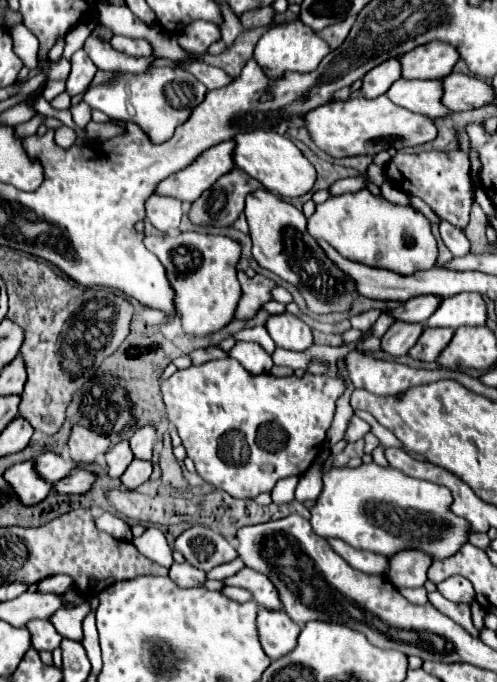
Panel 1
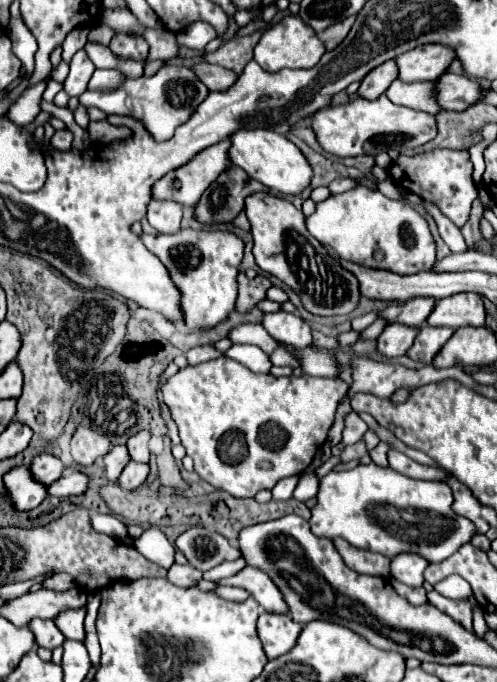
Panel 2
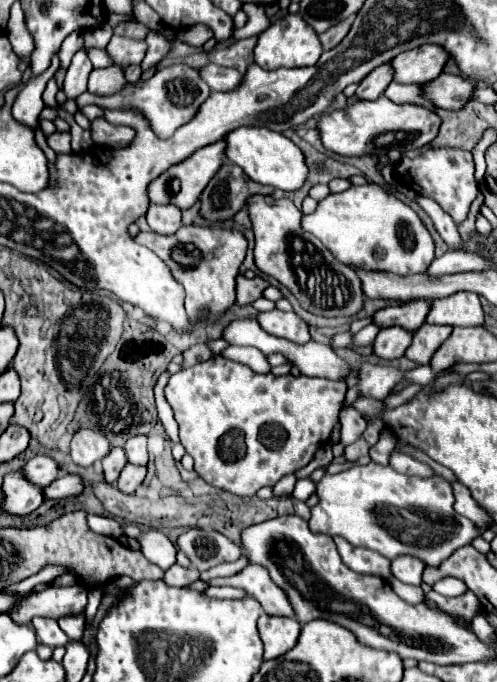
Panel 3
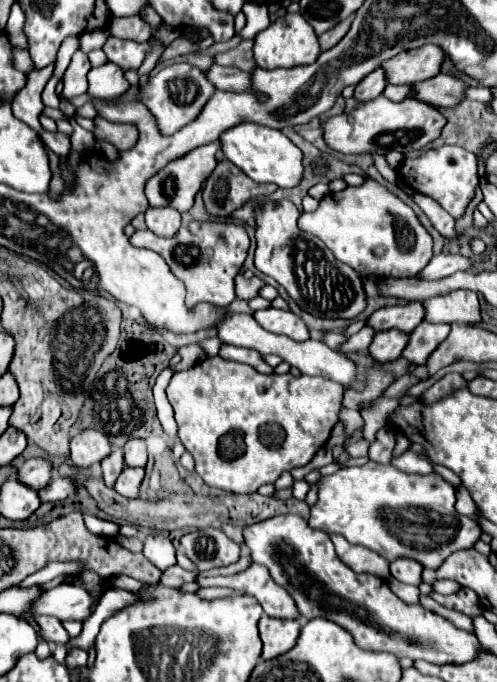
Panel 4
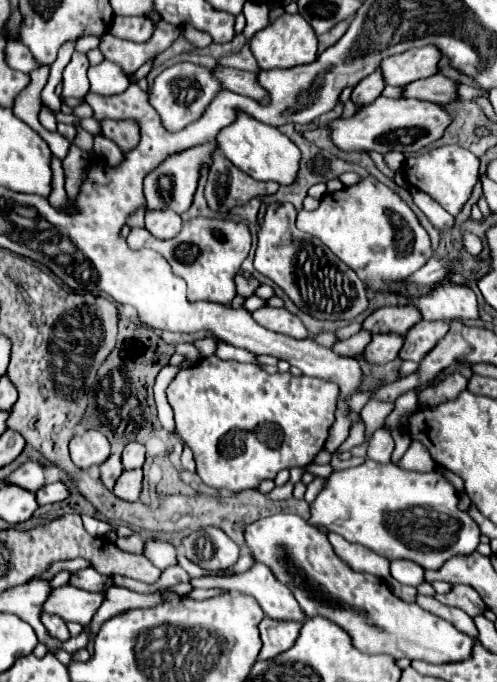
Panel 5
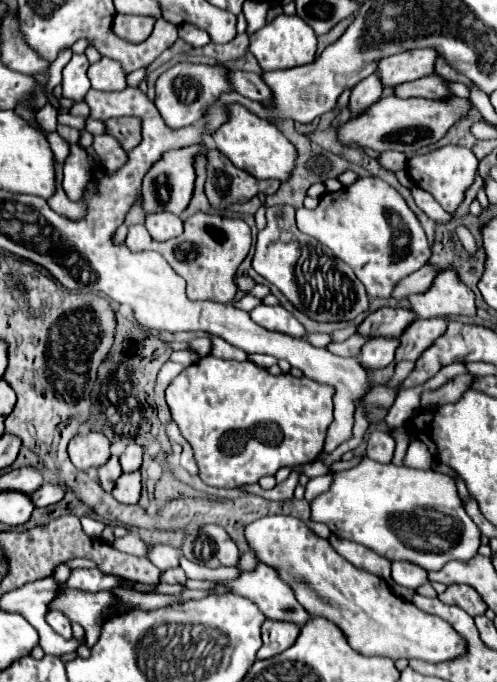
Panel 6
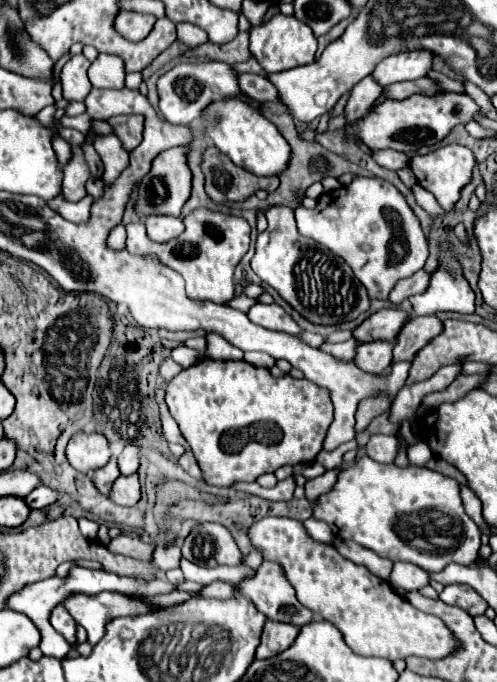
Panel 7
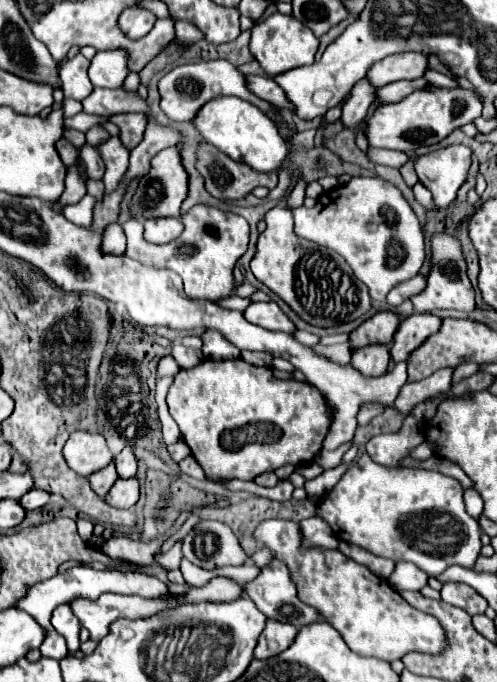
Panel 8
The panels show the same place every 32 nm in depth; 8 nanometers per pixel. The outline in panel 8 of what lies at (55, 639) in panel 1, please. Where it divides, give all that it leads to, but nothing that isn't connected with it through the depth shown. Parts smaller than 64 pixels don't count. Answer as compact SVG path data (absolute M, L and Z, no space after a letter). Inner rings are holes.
M60 604L54 612L52 612L52 626L54 630L64 636L66 646L68 646L68 654L74 654L80 650L80 620L78 616L74 616L70 604Z

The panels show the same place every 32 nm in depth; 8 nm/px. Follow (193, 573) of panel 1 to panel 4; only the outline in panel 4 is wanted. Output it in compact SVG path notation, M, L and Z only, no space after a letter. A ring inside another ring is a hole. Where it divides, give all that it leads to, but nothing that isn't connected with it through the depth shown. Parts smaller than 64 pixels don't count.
M176 564L176 566L170 566L168 570L164 570L164 574L162 574L159 583L162 584L162 586L178 588L178 586L182 586L184 582L192 582L192 580L194 580L194 574L188 572L188 570L184 570L184 568L180 568L180 566Z

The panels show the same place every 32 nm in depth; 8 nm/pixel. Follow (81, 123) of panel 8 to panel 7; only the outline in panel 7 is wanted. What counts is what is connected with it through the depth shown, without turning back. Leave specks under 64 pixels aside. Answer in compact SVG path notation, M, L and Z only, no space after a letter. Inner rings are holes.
M78 114L78 116L64 116L62 126L66 126L66 128L76 128L76 130L80 130L82 134L86 134L86 132L90 130L92 122L94 122L94 118L92 118L90 114Z

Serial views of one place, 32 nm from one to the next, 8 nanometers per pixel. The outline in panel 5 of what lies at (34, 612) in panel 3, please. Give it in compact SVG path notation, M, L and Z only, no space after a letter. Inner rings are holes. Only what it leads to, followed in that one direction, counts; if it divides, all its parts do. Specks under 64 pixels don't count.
M60 586L52 590L44 612L56 612L68 622L78 622L84 628L92 624L94 614L106 600L106 592L84 592L72 586Z

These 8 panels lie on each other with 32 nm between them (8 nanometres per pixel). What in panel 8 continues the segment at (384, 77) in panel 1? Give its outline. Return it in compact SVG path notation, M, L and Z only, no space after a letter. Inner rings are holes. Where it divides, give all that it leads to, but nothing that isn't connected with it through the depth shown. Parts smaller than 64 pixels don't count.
M364 78L352 88L350 98L342 106L342 118L340 120L342 120L344 128L356 130L360 126L360 122L364 120L364 116L368 114L368 108L372 102L374 102L374 88Z

